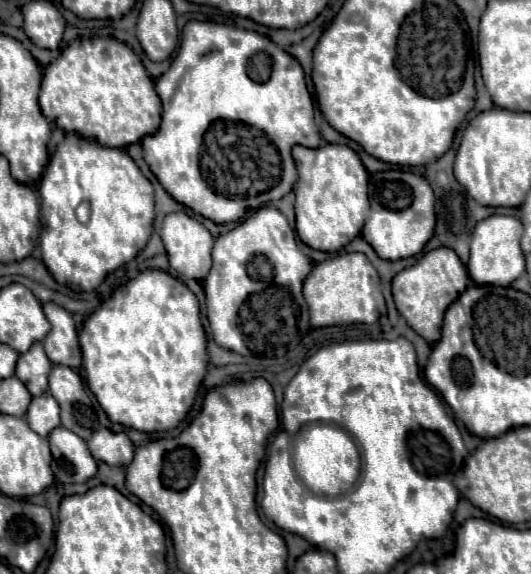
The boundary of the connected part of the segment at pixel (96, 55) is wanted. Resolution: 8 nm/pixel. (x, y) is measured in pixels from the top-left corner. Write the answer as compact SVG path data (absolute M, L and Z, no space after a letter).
M77 38L71 42L61 52L61 56L45 68L39 104L43 114L51 118L61 130L77 132L113 148L135 144L145 134L153 134L161 124L161 98L155 92L153 80L149 78L141 58L125 42L115 38Z

